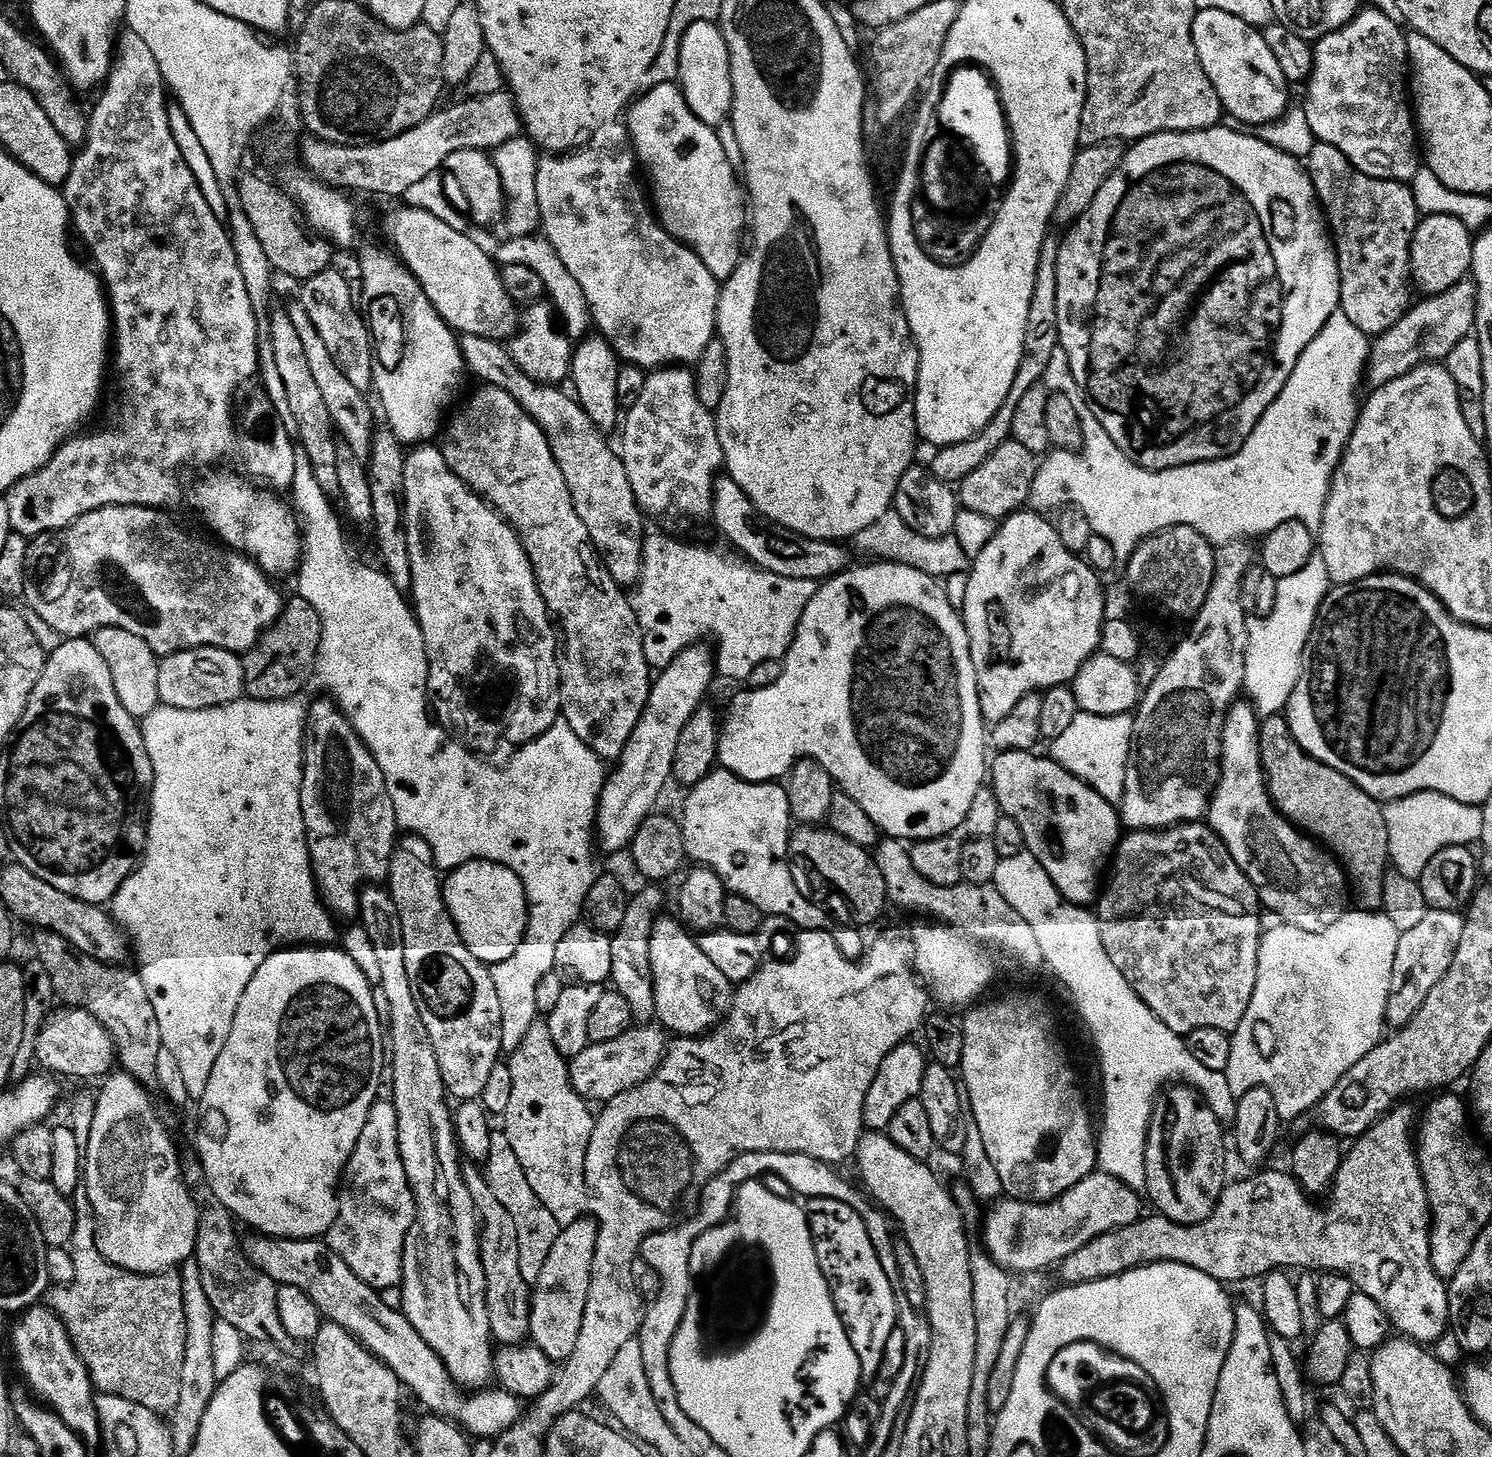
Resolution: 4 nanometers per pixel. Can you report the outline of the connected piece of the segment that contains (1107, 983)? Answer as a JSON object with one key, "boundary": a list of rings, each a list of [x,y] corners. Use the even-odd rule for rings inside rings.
{"boundary":[[[1026,850],[1014,854],[1014,858],[1006,858],[1000,861],[998,874],[994,881],[996,889],[1030,922],[1034,929],[1034,935],[1042,945],[1044,964],[1056,971],[1058,979],[1064,983],[1066,991],[1072,995],[1076,1003],[1076,1012],[1084,1019],[1088,1032],[1092,1035],[1092,1044],[1100,1055],[1100,1076],[1104,1079],[1104,1129],[1098,1132],[1098,1147],[1096,1150],[1096,1162],[1099,1171],[1118,1178],[1126,1186],[1130,1186],[1136,1192],[1143,1193],[1148,1187],[1146,1182],[1146,1146],[1148,1145],[1148,1131],[1152,1121],[1152,1107],[1156,1104],[1156,1097],[1161,1091],[1173,1082],[1187,1084],[1189,1088],[1195,1088],[1201,1096],[1207,1100],[1210,1110],[1221,1122],[1232,1122],[1236,1119],[1236,1101],[1238,1097],[1234,1090],[1230,1090],[1230,1082],[1227,1075],[1218,1070],[1206,1070],[1194,1054],[1190,1054],[1187,1039],[1176,1035],[1170,1026],[1163,1024],[1138,998],[1138,994],[1122,978],[1122,970],[1110,962],[1110,954],[1106,954],[1106,946],[1102,946],[1102,934],[1100,933],[1100,922],[1095,915],[1092,916],[1087,907],[1072,904],[1065,900],[1064,895],[1054,886],[1050,874],[1040,867],[1031,854]]]}

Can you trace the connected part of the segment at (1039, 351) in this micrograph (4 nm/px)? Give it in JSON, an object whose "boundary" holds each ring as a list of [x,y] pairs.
{"boundary":[[[1049,234],[1042,242],[1042,254],[1038,258],[1038,274],[1034,278],[1034,298],[1030,302],[1030,318],[1026,322],[1026,342],[1024,343],[1024,361],[1020,364],[1018,374],[1014,378],[1014,386],[998,414],[977,436],[966,442],[951,444],[939,449],[936,457],[930,461],[932,473],[942,482],[959,486],[998,446],[1012,439],[1014,426],[1014,410],[1018,410],[1018,402],[1022,402],[1022,394],[1030,390],[1030,386],[1041,383],[1048,375],[1050,358],[1054,358],[1054,350],[1060,347],[1060,331],[1058,330],[1058,254],[1060,253],[1061,237]]]}

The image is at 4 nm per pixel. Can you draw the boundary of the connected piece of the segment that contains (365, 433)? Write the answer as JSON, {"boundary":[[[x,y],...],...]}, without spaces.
{"boundary":[[[300,302],[287,305],[287,311],[290,321],[294,322],[294,327],[298,330],[299,337],[302,338],[304,353],[307,355],[307,362],[311,367],[311,373],[314,374],[315,383],[322,393],[323,401],[330,410],[330,418],[335,424],[335,431],[339,439],[345,440],[365,462],[370,458],[372,453],[372,437],[377,431],[378,425],[372,417],[372,408],[368,405],[369,397],[362,391],[358,390],[350,383],[350,378],[342,374],[342,370],[334,362],[330,350],[326,350],[326,342],[322,342],[322,337],[318,335],[318,330],[314,330],[314,322],[310,322],[310,314],[306,314],[306,306]]]}

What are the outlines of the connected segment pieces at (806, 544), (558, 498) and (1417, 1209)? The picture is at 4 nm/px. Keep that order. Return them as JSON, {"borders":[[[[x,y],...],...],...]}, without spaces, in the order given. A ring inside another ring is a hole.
{"borders":[[[[727,474],[716,478],[710,520],[716,523],[717,530],[732,542],[737,548],[733,549],[743,559],[782,578],[823,582],[839,576],[850,564],[848,552],[844,549],[847,547],[843,543],[806,538],[786,526],[768,521],[756,509],[754,502],[750,502],[746,490],[742,490],[742,486],[738,486],[738,482],[734,482],[734,478]]],[[[480,386],[480,389],[465,402],[464,409],[451,420],[452,417],[447,421],[442,432],[442,441],[444,440],[442,451],[450,470],[454,474],[458,474],[458,478],[462,478],[462,482],[466,482],[466,486],[472,489],[477,496],[482,497],[487,504],[492,505],[516,531],[516,537],[522,542],[522,546],[528,555],[528,561],[532,564],[532,569],[536,575],[536,585],[540,587],[540,593],[546,602],[548,611],[558,625],[558,632],[562,637],[562,651],[558,656],[560,661],[560,711],[562,718],[568,723],[570,730],[574,730],[574,734],[578,734],[578,738],[582,738],[582,742],[586,742],[586,746],[590,746],[590,750],[598,753],[601,760],[615,762],[620,759],[622,750],[626,750],[626,742],[630,742],[630,734],[634,734],[634,726],[638,726],[642,710],[646,710],[646,702],[650,698],[650,690],[654,679],[644,653],[644,643],[642,642],[644,632],[638,626],[638,618],[632,609],[631,599],[626,595],[625,589],[616,584],[614,578],[604,569],[604,563],[601,562],[596,547],[592,544],[586,525],[582,522],[582,518],[578,518],[578,510],[574,510],[574,502],[570,498],[570,486],[566,486],[566,478],[562,478],[562,470],[558,470],[558,462],[554,458],[546,434],[532,421],[530,414],[526,414],[526,410],[522,410],[522,406],[518,406],[518,402],[514,402],[514,398],[510,398],[510,394],[506,394],[506,390],[491,386]]],[[[1397,1106],[1381,1118],[1381,1120],[1369,1128],[1366,1135],[1359,1137],[1355,1141],[1356,1144],[1352,1149],[1347,1149],[1346,1155],[1340,1161],[1340,1169],[1336,1175],[1336,1180],[1330,1189],[1332,1201],[1329,1202],[1328,1208],[1316,1208],[1316,1204],[1311,1195],[1304,1191],[1304,1187],[1298,1183],[1296,1177],[1284,1172],[1260,1172],[1257,1176],[1252,1176],[1249,1180],[1240,1180],[1237,1184],[1229,1183],[1220,1200],[1216,1204],[1216,1209],[1210,1214],[1210,1218],[1206,1218],[1201,1224],[1179,1224],[1170,1218],[1159,1214],[1141,1215],[1140,1219],[1135,1220],[1130,1226],[1122,1226],[1115,1228],[1109,1232],[1102,1233],[1098,1238],[1094,1238],[1090,1242],[1086,1242],[1086,1246],[1082,1246],[1082,1250],[1074,1250],[1074,1254],[1070,1254],[1065,1260],[1058,1265],[1058,1273],[1065,1285],[1085,1284],[1086,1282],[1098,1282],[1102,1278],[1114,1278],[1118,1274],[1126,1274],[1135,1268],[1144,1268],[1147,1264],[1185,1264],[1194,1270],[1202,1270],[1202,1274],[1210,1274],[1210,1278],[1219,1280],[1225,1285],[1232,1286],[1235,1280],[1252,1280],[1263,1278],[1269,1272],[1277,1270],[1293,1270],[1292,1268],[1304,1268],[1300,1270],[1316,1270],[1312,1268],[1324,1268],[1325,1273],[1338,1272],[1340,1275],[1350,1278],[1354,1285],[1355,1291],[1366,1294],[1370,1298],[1374,1298],[1374,1302],[1378,1302],[1378,1306],[1382,1306],[1382,1310],[1387,1314],[1391,1325],[1396,1328],[1397,1333],[1403,1334],[1407,1339],[1417,1341],[1425,1346],[1432,1346],[1435,1340],[1440,1340],[1450,1328],[1448,1318],[1448,1285],[1445,1277],[1436,1273],[1432,1265],[1432,1210],[1428,1207],[1428,1195],[1426,1194],[1426,1186],[1424,1179],[1420,1173],[1420,1158],[1417,1149],[1414,1147],[1414,1125],[1418,1120],[1418,1112],[1412,1108],[1404,1108],[1405,1106]]]]}

